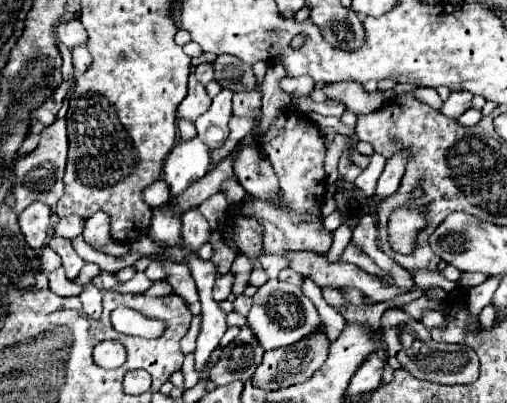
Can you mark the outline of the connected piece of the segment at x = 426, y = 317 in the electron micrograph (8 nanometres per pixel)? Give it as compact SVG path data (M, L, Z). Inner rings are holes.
M426 310L426 314L422 314L422 324L430 330L430 328L436 328L436 326L444 326L444 318L436 310Z

